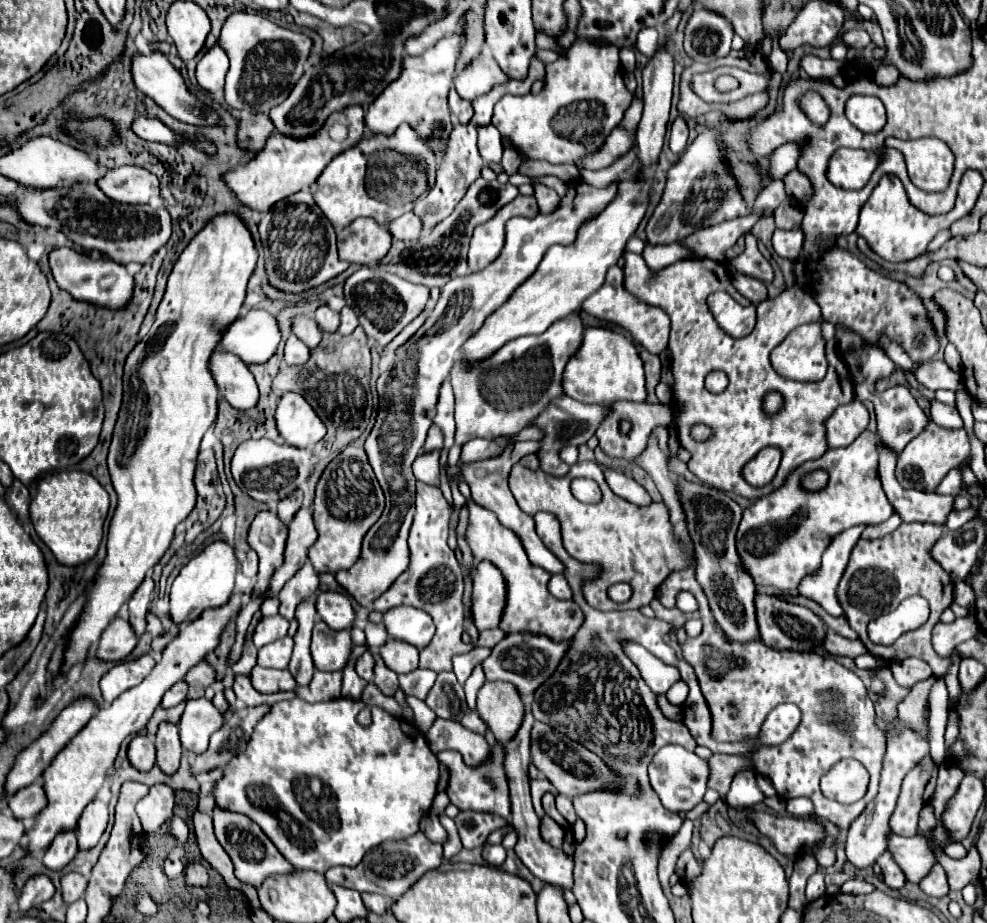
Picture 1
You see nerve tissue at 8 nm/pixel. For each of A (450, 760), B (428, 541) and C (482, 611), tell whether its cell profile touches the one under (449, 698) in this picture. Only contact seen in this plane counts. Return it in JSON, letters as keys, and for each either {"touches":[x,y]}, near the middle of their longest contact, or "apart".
{"A":"apart","B":{"touches":[444,671]},"C":"apart"}

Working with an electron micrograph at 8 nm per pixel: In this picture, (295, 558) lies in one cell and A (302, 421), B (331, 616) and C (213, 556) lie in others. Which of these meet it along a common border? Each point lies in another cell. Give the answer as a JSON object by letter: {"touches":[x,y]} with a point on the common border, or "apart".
{"A":"apart","B":"apart","C":"apart"}

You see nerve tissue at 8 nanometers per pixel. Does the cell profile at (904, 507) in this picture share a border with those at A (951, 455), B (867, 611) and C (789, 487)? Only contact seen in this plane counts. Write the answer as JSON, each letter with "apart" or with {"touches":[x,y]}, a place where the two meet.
{"A":{"touches":[902,485]},"B":{"touches":[924,522]},"C":{"touches":[880,479]}}

